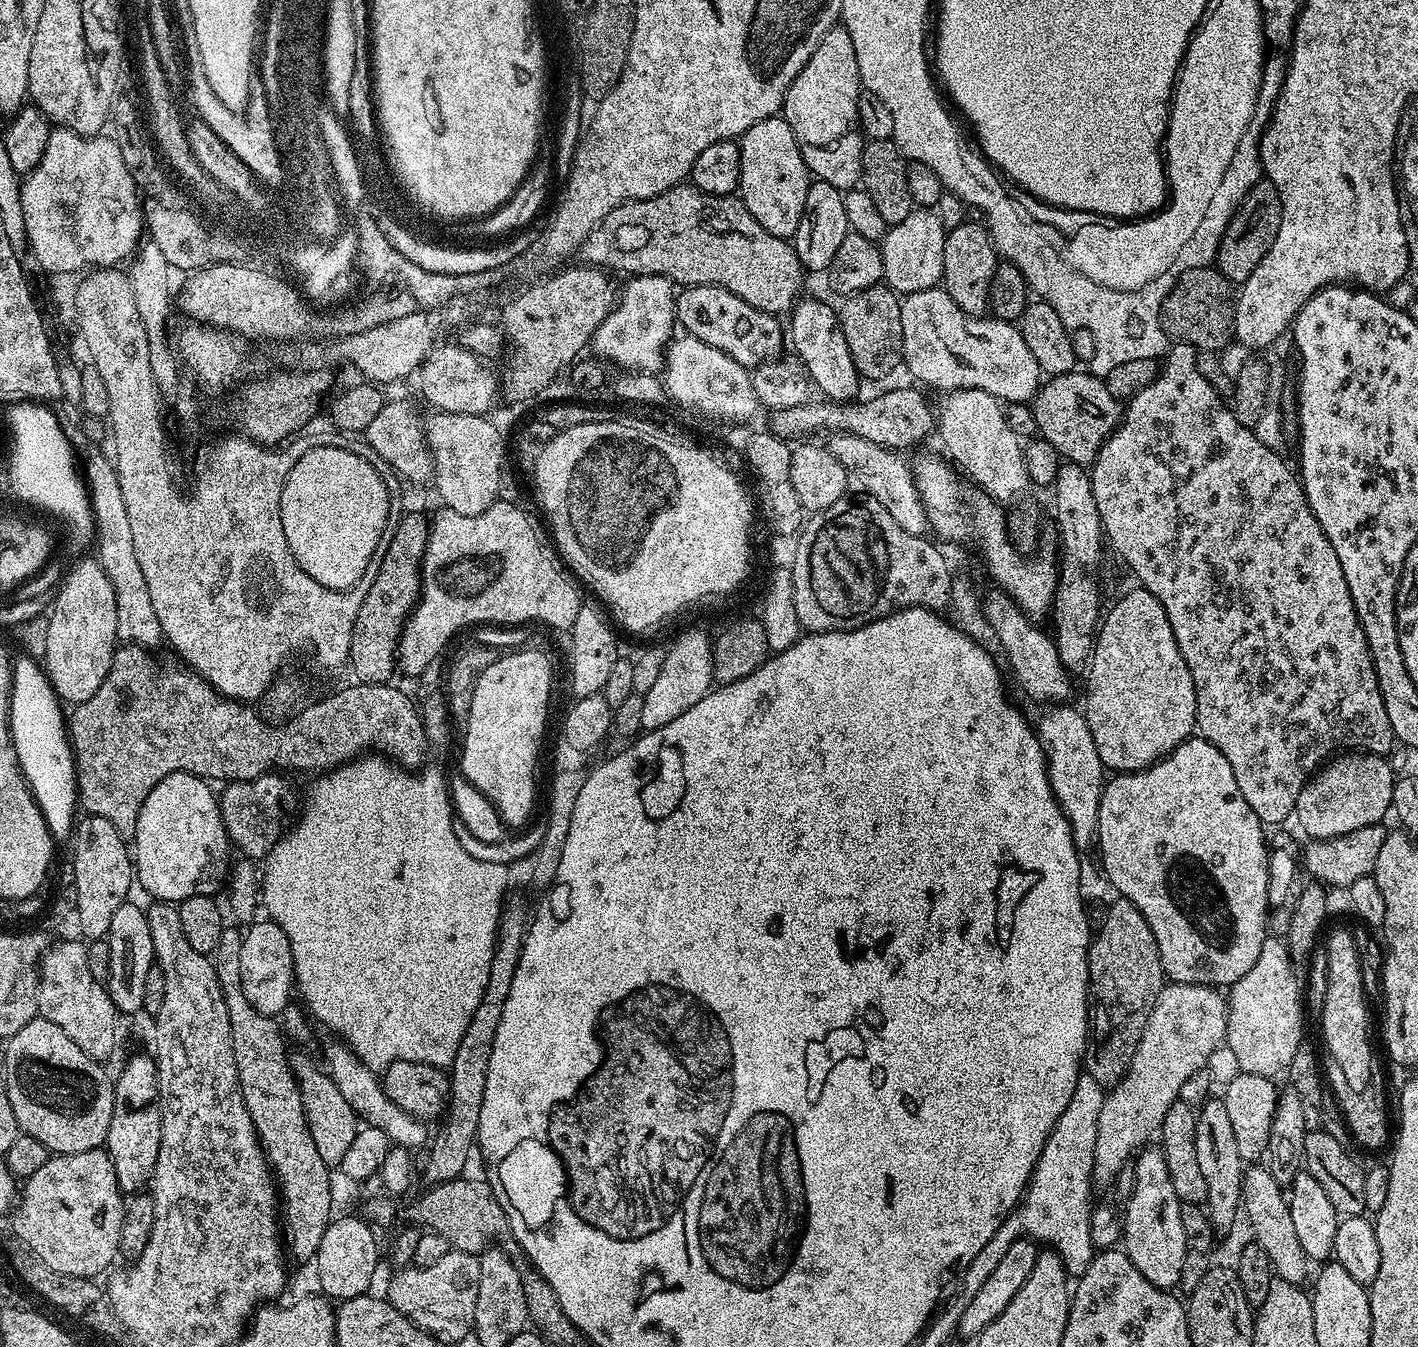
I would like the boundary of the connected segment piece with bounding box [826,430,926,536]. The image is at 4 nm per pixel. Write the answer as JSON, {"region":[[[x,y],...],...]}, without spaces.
{"region":[[[844,430],[839,434],[832,434],[827,437],[826,447],[834,454],[836,461],[848,471],[849,481],[856,484],[857,489],[863,490],[867,495],[873,496],[886,510],[890,510],[890,515],[894,517],[894,522],[902,526],[915,536],[924,536],[926,532],[926,517],[924,514],[924,504],[920,501],[920,495],[916,490],[916,482],[913,471],[896,456],[893,451],[882,445],[868,441],[864,437],[855,436],[851,432]]]}

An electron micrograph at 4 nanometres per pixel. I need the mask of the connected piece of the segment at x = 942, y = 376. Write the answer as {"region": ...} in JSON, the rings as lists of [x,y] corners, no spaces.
{"region":[[[940,286],[907,293],[901,316],[903,363],[924,383],[939,390],[986,390],[1009,405],[1028,404],[1039,392],[1041,368],[1015,323],[970,316]]]}

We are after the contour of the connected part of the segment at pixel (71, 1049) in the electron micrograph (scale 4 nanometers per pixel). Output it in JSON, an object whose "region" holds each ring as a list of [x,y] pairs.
{"region":[[[37,1018],[26,1022],[18,1034],[7,1037],[4,1048],[6,1094],[10,1098],[10,1110],[14,1110],[16,1127],[25,1136],[38,1138],[52,1154],[78,1154],[101,1147],[107,1141],[110,1118],[114,1114],[113,1081],[104,1073],[105,1065],[91,1060],[54,1022]]]}

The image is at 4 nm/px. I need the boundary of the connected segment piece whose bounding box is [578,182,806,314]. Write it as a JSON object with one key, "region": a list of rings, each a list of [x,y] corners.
{"region":[[[688,182],[645,200],[628,200],[610,210],[580,244],[578,256],[593,268],[613,273],[666,276],[680,286],[717,284],[738,294],[755,308],[773,314],[791,313],[806,277],[806,269],[800,265],[795,247],[785,237],[770,234],[770,230],[762,227],[758,218],[746,210],[743,200],[735,195],[711,196]]]}

